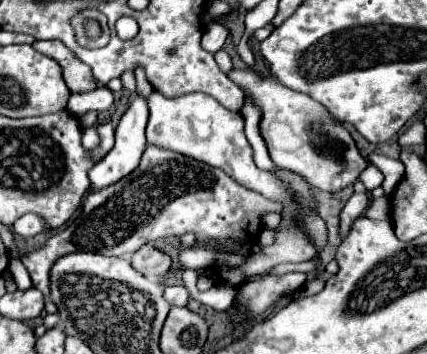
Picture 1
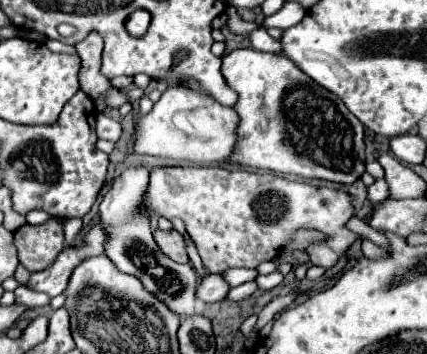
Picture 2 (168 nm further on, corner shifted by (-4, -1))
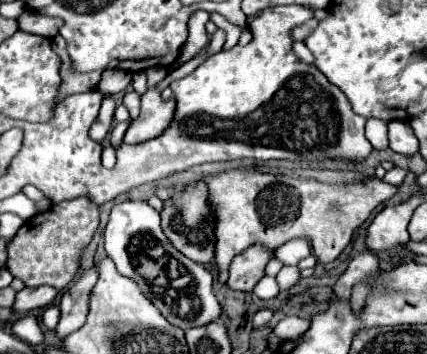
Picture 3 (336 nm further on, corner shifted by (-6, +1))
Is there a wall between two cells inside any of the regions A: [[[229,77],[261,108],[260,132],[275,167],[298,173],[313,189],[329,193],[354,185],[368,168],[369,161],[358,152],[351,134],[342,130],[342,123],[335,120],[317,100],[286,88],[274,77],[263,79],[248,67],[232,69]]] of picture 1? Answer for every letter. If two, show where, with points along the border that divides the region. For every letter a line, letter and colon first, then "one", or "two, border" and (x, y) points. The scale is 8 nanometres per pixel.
A: one

